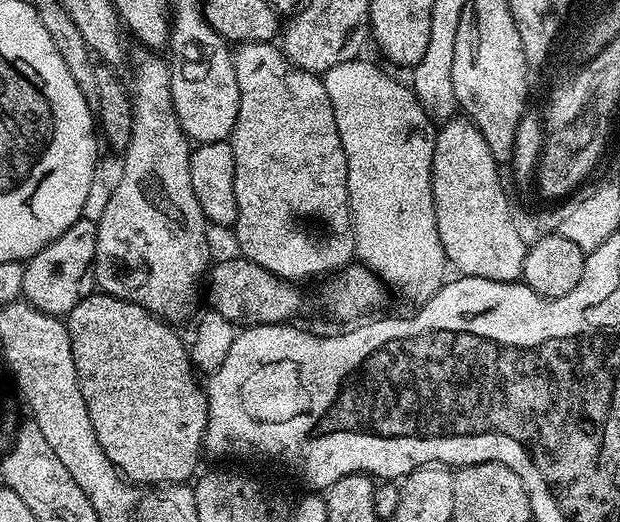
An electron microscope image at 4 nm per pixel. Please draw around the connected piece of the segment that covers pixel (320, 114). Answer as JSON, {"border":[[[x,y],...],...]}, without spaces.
{"border":[[[243,41],[237,46],[236,51],[233,50],[234,70],[236,71],[236,87],[240,87],[240,107],[236,115],[236,123],[234,124],[234,132],[230,134],[228,140],[232,147],[232,155],[236,155],[236,207],[238,208],[238,217],[235,219],[232,232],[238,236],[237,252],[241,256],[247,257],[252,263],[256,263],[260,267],[264,267],[268,271],[272,271],[277,277],[284,277],[287,281],[295,283],[301,282],[301,277],[318,277],[321,273],[337,274],[346,268],[355,260],[356,250],[354,247],[354,225],[350,222],[350,200],[348,199],[348,163],[344,159],[344,147],[340,143],[340,131],[336,131],[336,115],[332,115],[332,103],[328,99],[328,91],[326,90],[326,82],[319,74],[305,73],[303,69],[295,69],[290,64],[289,59],[283,55],[281,48],[277,44],[268,41]]]}

